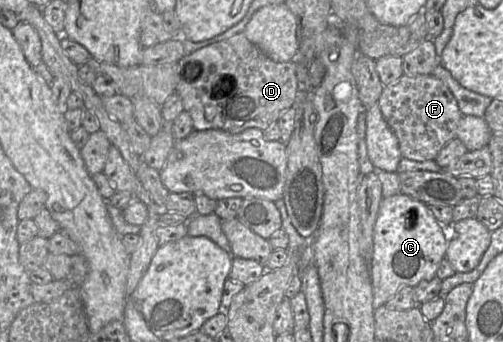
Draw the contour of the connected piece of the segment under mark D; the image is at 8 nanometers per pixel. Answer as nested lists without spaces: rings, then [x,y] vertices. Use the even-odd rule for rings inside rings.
[[[243,32],[228,39],[208,45],[185,55],[177,63],[177,84],[175,93],[182,100],[184,111],[188,112],[193,121],[195,131],[218,129],[230,134],[238,134],[248,128],[266,130],[278,121],[281,114],[292,107],[298,98],[299,85],[296,76],[296,62],[275,62],[251,43]],[[223,76],[233,76],[234,85],[228,92],[220,92],[218,85]],[[206,105],[215,108],[215,115],[208,120],[204,115]]]

